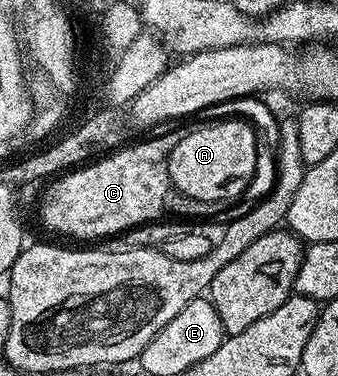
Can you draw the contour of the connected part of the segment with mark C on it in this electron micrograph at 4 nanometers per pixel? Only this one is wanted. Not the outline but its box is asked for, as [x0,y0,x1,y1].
[39,130,180,244]

